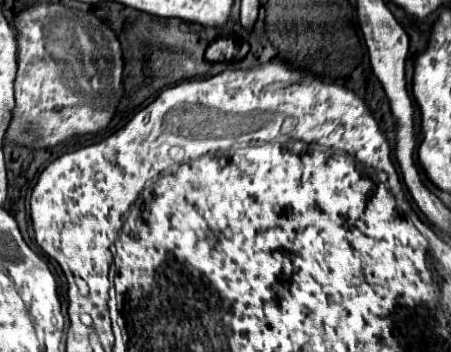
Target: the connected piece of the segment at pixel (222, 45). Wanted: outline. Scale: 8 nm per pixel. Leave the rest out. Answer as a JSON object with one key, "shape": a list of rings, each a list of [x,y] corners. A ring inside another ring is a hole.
{"shape":[[[231,36],[229,38],[219,38],[219,40],[209,44],[209,48],[205,52],[205,58],[209,62],[225,62],[225,60],[231,60],[233,50],[235,50],[235,40]]]}

